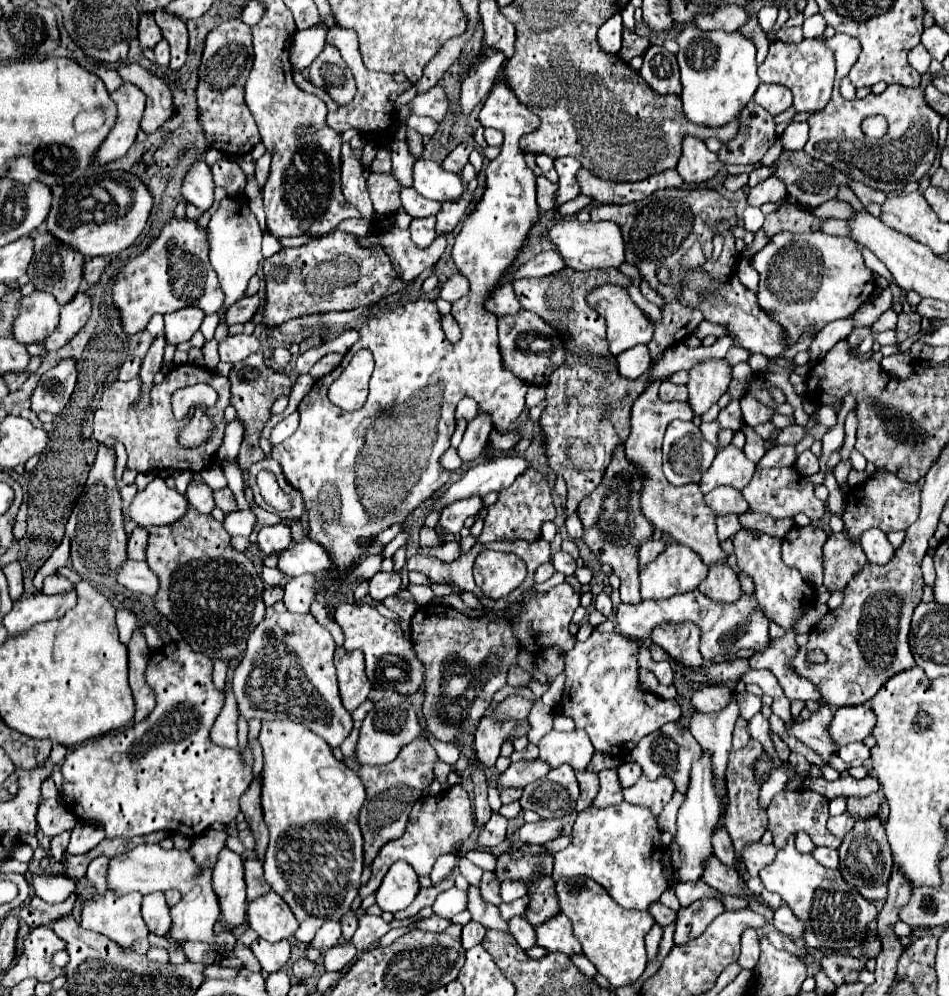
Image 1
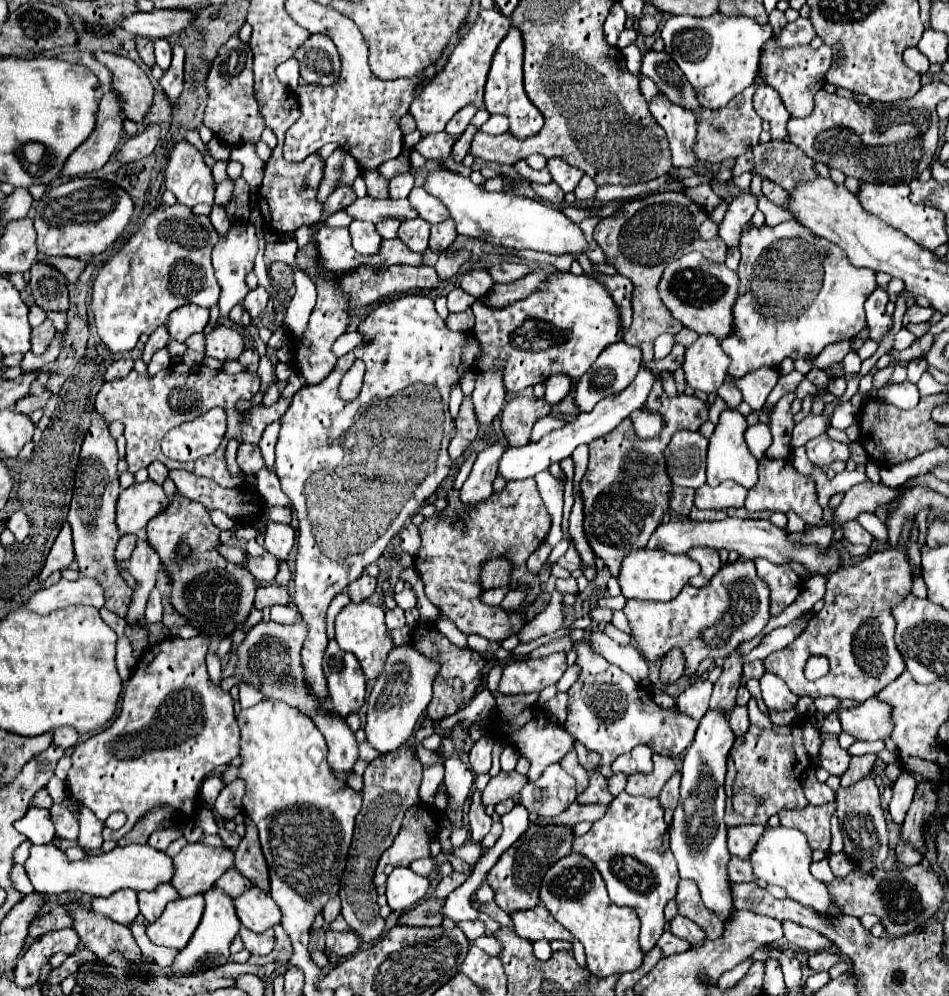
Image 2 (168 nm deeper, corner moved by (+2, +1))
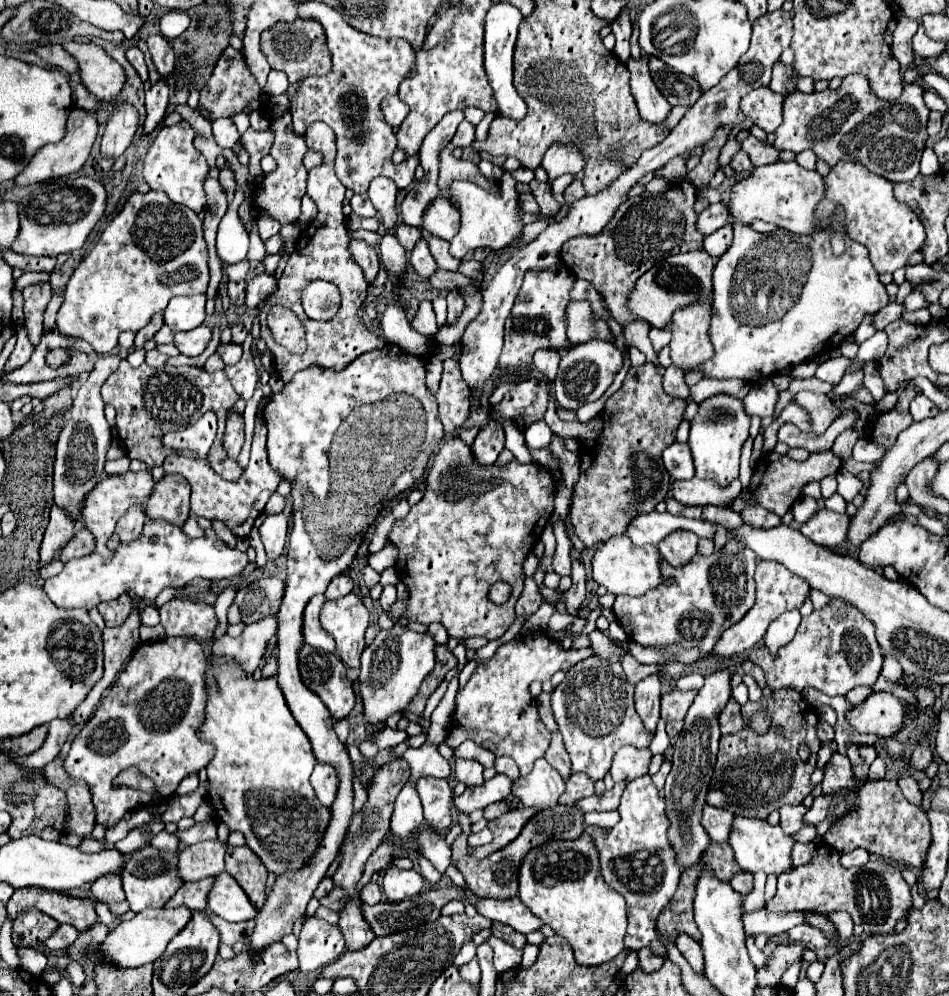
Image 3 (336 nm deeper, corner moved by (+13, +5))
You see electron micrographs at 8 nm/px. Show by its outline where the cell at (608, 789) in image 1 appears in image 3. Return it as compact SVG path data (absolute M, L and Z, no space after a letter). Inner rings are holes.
M583 772L573 774L565 784L567 784L567 790L559 798L559 804L575 804L585 796L593 796L595 794L593 780L589 776L583 776Z

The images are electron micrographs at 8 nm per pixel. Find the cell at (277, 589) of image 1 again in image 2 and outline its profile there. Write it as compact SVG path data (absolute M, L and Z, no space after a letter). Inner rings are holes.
M266 584L262 588L258 588L256 592L256 600L254 600L254 608L256 610L264 610L266 606L274 606L274 604L290 604L290 596L288 590L284 586L278 584Z

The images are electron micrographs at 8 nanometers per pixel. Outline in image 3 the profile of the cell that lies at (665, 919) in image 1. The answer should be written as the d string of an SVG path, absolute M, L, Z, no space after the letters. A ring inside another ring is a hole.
M683 932L675 938L677 948L681 950L681 954L687 958L687 962L695 968L695 972L703 972L703 952L697 940L691 940L691 936L685 936Z

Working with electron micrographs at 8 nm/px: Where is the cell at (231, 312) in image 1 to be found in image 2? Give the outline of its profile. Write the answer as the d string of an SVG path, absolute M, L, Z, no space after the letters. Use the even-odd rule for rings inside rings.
M258 286L258 288L254 288L254 290L250 290L248 292L248 296L244 298L244 308L250 312L250 316L252 318L256 318L264 308L266 308L266 304L268 304L268 292L262 288L262 286Z

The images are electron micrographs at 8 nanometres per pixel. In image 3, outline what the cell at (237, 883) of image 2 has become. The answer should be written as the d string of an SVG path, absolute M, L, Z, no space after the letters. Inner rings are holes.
M215 878L199 880L199 882L183 882L175 896L165 904L167 908L175 908L185 904L189 910L203 910L207 906L207 892L215 884Z

